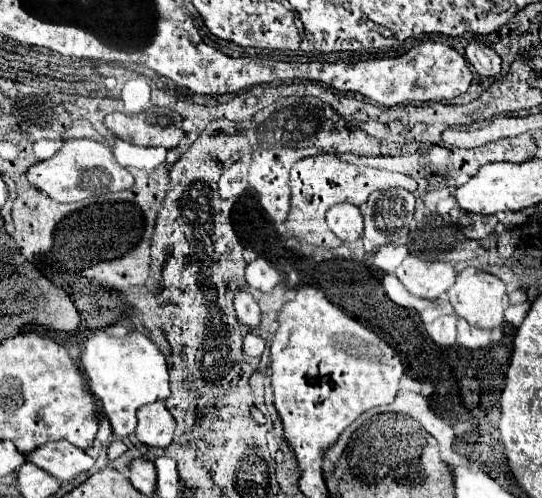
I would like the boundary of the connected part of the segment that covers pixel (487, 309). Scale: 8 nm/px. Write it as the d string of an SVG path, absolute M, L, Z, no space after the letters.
M467 267L457 275L455 285L447 291L447 297L457 311L459 317L463 317L467 323L475 327L485 327L485 329L495 329L503 325L503 303L505 303L505 283L497 279L491 273L485 273L475 267Z

